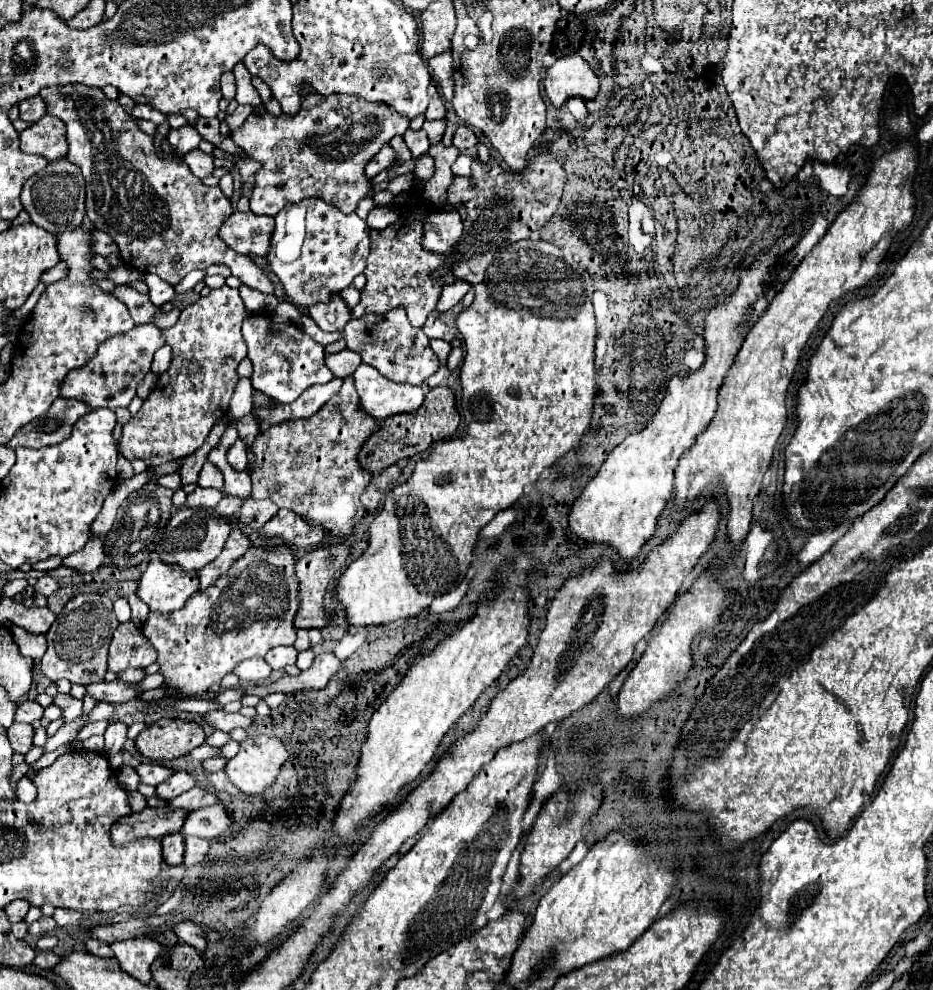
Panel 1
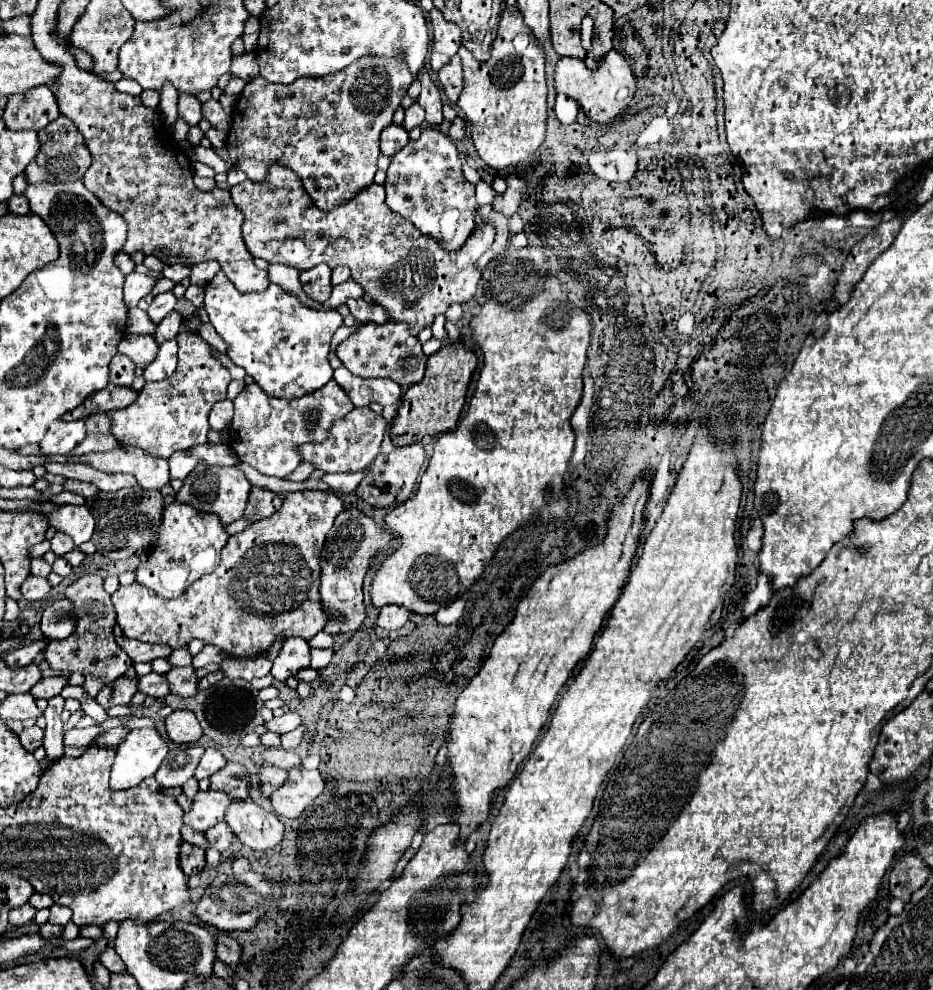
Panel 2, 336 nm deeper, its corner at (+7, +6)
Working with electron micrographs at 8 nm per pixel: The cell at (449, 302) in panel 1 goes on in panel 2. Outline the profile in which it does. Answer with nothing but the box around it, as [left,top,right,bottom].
[386,129,478,251]

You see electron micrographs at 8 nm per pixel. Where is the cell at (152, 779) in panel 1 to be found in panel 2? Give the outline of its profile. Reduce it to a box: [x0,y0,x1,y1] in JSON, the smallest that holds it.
[156,745,204,787]

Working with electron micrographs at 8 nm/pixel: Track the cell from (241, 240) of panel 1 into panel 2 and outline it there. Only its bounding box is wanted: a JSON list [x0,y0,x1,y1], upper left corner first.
[230,165,494,335]

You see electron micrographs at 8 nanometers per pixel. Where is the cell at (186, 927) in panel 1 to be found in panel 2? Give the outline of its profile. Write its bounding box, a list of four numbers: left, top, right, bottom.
[216,935,240,965]

